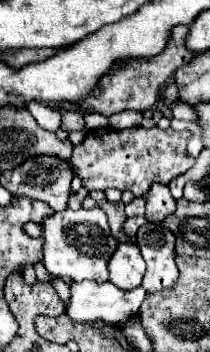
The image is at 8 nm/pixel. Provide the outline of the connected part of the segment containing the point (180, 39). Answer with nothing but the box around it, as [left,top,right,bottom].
[82,25,194,117]

